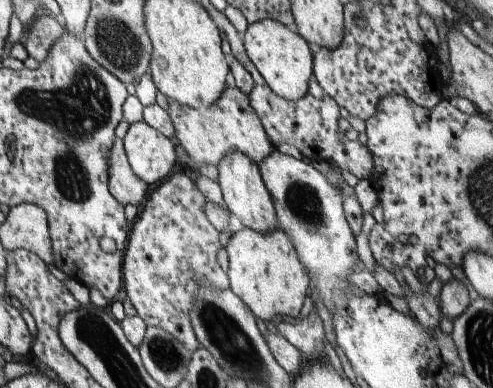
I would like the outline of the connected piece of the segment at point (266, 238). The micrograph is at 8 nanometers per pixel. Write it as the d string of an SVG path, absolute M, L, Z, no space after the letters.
M244 227L234 232L224 246L229 258L228 278L234 291L255 313L256 318L272 322L280 316L298 318L306 292L308 270L300 262L295 244L282 229L270 230L268 234Z

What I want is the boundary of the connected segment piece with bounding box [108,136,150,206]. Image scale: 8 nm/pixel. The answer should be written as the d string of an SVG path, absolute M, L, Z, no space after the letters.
M115 136L114 146L110 154L110 190L124 206L138 206L146 201L150 192L149 186L138 178L126 156L123 140Z

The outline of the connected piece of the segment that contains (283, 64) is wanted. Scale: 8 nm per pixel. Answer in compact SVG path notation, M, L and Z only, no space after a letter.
M266 18L250 24L243 34L248 58L255 63L264 80L276 94L290 101L304 98L313 74L313 53L308 42L296 30L276 19Z

